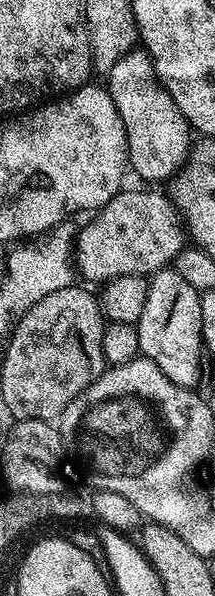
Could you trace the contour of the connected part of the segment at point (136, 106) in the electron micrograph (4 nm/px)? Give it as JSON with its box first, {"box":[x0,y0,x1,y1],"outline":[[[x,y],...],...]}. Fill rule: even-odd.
{"box":[108,49,192,184],"outline":[[[145,49],[130,51],[116,65],[112,65],[108,76],[108,90],[124,121],[126,153],[129,166],[142,179],[151,179],[151,184],[169,181],[181,171],[192,150],[192,128],[180,113],[176,101],[162,88],[162,82],[154,68],[154,60]]]}

